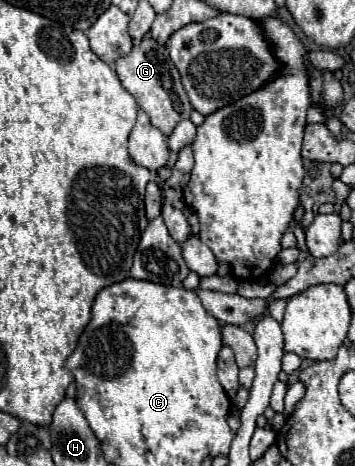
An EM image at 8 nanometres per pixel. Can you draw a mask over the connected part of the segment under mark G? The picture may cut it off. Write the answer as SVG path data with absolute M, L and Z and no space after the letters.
M147 35L139 45L133 45L129 55L115 61L115 71L123 87L137 99L139 107L149 115L151 125L161 129L165 135L171 135L179 121L189 119L193 107L185 95L181 75L175 69L165 45L159 45L155 39Z

